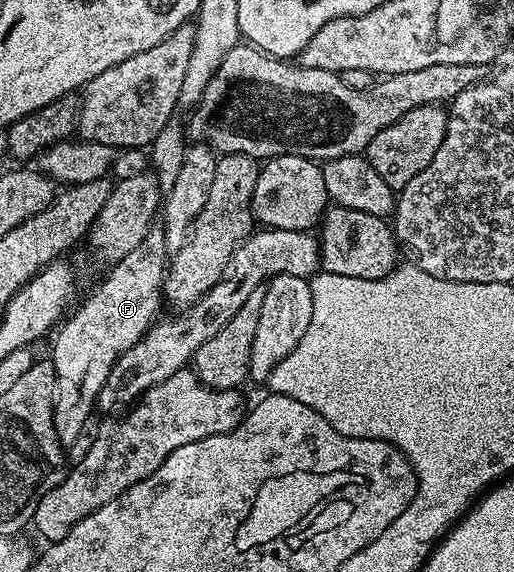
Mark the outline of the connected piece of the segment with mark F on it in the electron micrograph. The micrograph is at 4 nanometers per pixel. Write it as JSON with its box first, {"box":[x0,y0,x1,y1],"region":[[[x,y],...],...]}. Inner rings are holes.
{"box":[51,224,166,447],"region":[[[153,224],[123,260],[112,263],[110,270],[113,271],[98,284],[97,291],[60,323],[51,361],[57,381],[53,423],[62,447],[69,447],[84,422],[94,413],[97,397],[119,356],[131,349],[158,317],[157,309],[163,306],[166,269],[165,227]]]}

